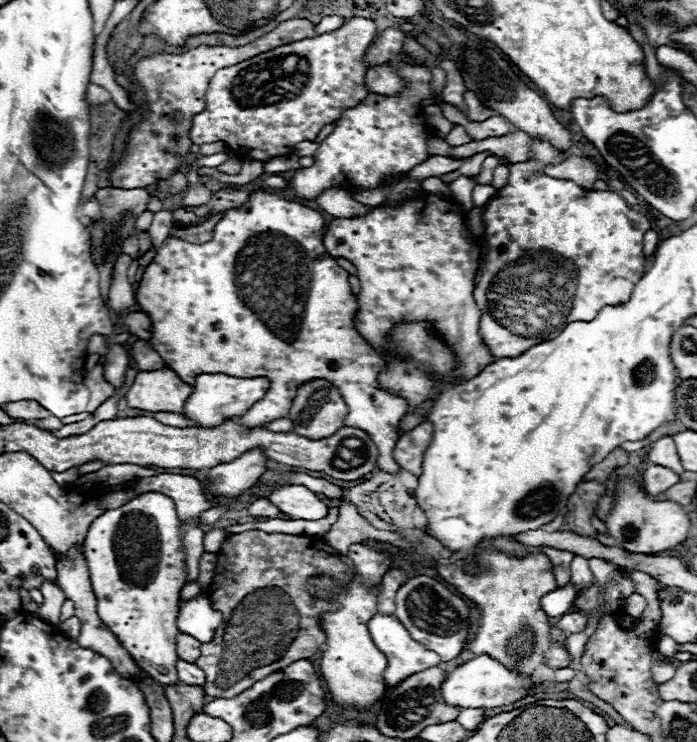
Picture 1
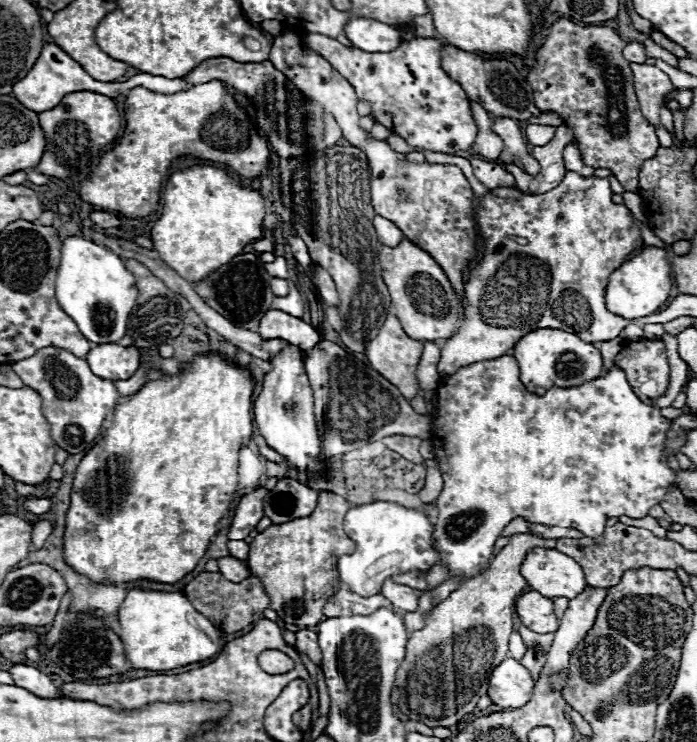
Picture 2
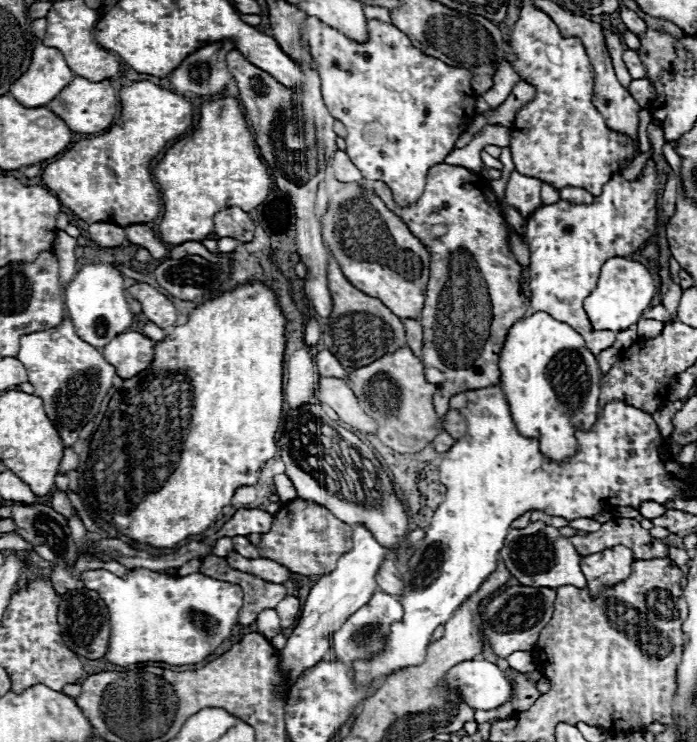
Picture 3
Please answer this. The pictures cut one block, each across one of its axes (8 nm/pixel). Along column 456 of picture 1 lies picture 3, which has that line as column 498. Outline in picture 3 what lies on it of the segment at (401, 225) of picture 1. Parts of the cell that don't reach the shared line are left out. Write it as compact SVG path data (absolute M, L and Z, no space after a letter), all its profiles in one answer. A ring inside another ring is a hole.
M432 166L426 190L414 208L396 206L384 182L374 182L374 192L426 244L432 258L426 304L420 318L424 328L422 362L426 366L426 380L436 384L436 414L444 416L450 410L448 400L454 394L500 382L498 358L506 334L528 310L528 300L520 292L522 266L508 248L510 226L502 216L496 196L488 190L488 182L462 166ZM434 224L448 224L448 232L432 240L428 228Z

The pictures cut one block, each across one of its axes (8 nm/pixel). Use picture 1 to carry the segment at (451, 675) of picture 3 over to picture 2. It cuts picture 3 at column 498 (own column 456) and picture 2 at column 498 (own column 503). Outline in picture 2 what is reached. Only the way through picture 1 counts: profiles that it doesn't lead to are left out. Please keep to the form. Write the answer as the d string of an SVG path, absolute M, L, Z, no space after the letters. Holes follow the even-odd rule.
M504 658L490 674L488 696L496 706L520 708L530 700L534 680L530 672L514 658Z

